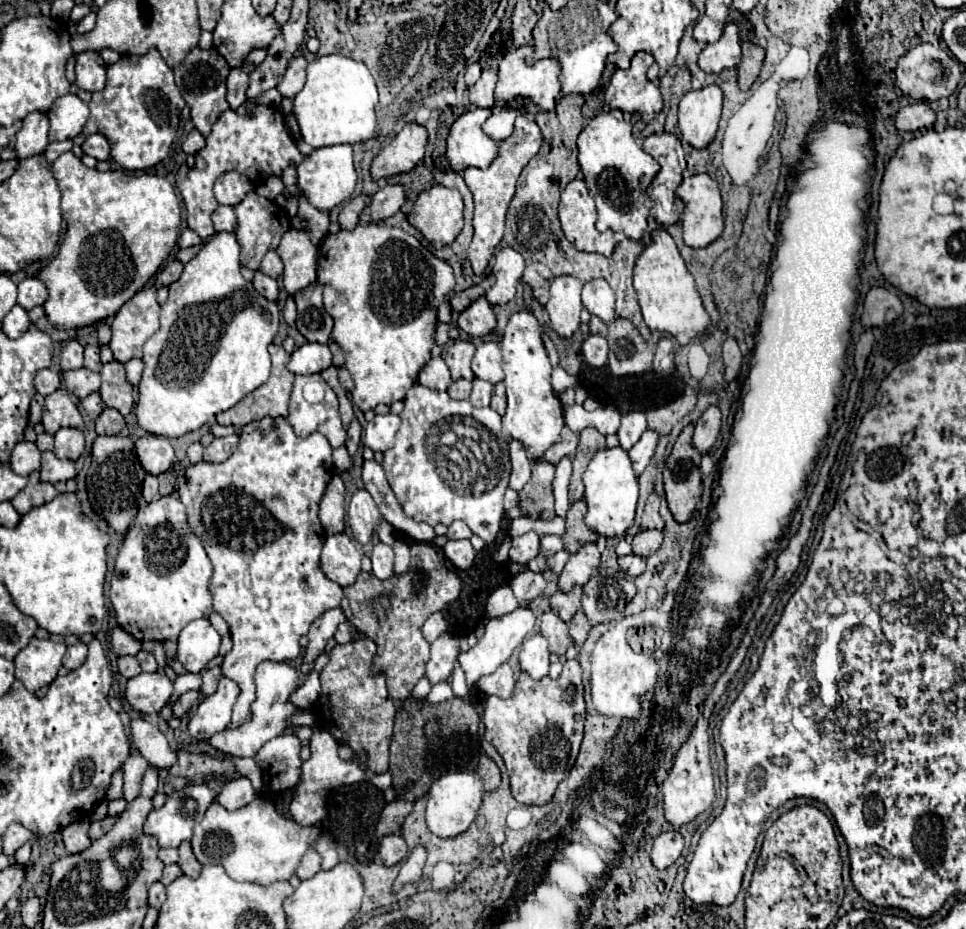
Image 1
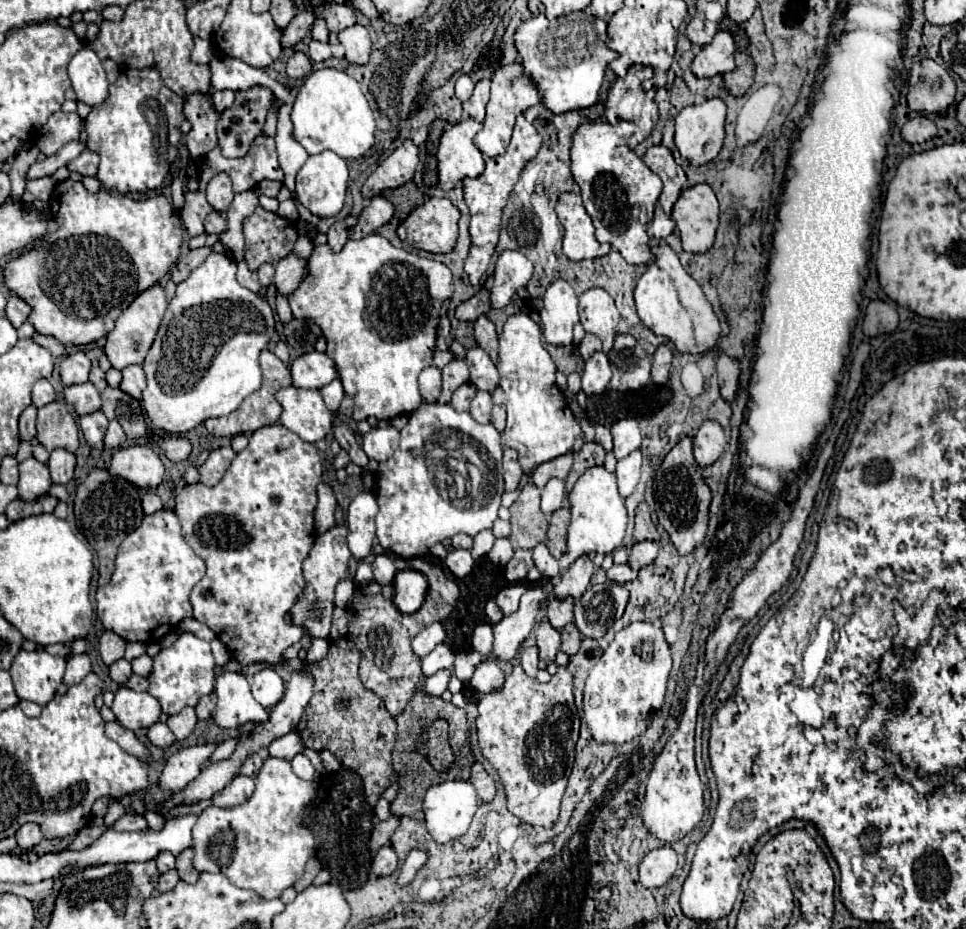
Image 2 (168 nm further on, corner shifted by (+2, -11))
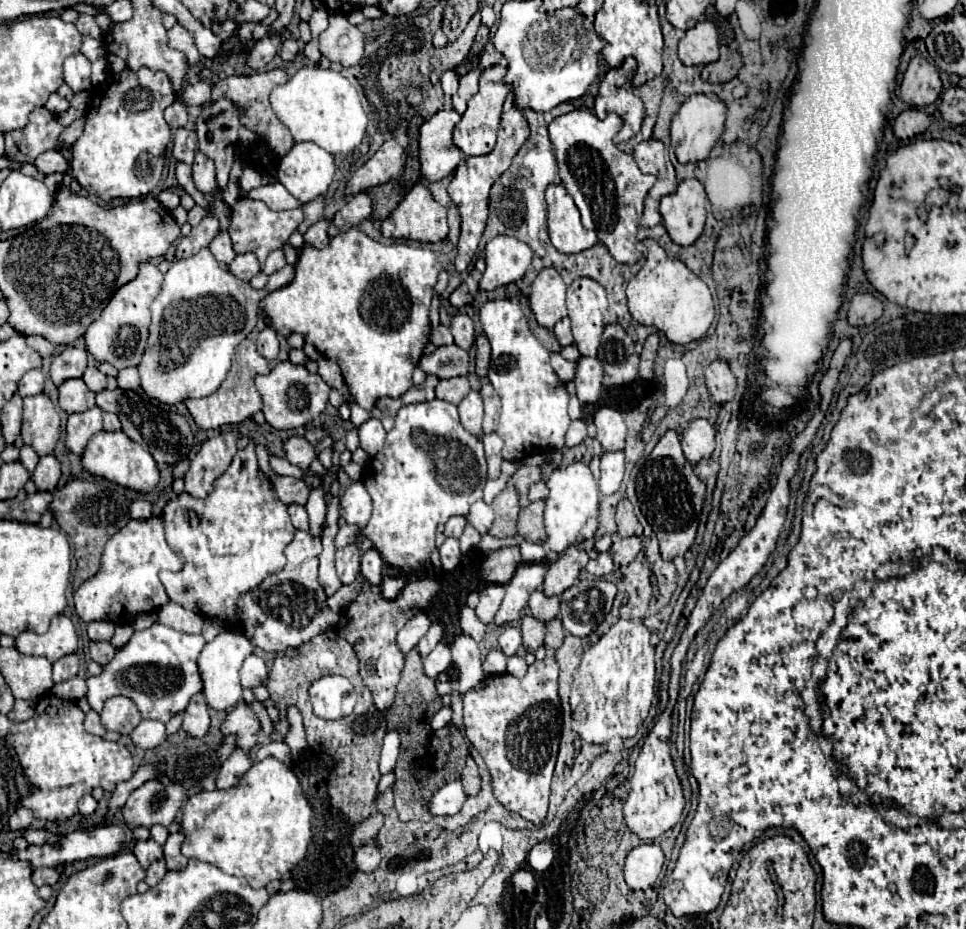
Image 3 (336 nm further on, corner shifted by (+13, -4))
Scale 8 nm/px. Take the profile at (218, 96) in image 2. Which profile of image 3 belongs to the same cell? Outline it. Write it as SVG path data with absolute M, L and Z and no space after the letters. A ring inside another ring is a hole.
M199 80L197 84L185 86L179 94L179 100L185 102L187 106L203 106L203 104L207 104L209 94L211 94L211 84Z

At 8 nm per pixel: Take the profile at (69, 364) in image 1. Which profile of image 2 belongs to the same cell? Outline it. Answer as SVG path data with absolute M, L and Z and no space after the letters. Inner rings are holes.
M82 351L66 355L60 363L60 375L62 375L64 385L86 383L88 381L88 371L90 371L90 361Z

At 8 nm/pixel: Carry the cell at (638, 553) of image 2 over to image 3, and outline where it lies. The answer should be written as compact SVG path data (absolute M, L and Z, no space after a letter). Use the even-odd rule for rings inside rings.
M615 536L613 546L609 548L609 554L617 566L627 566L629 562L635 560L639 550L641 550L641 540L637 536L631 536L631 538L617 538Z

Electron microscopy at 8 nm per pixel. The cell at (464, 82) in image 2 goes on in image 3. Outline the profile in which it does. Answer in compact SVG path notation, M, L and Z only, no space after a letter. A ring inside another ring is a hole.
M451 70L441 76L441 86L443 86L445 96L453 96L453 94L457 92L457 82L459 82L459 78L457 78L457 74L451 72Z

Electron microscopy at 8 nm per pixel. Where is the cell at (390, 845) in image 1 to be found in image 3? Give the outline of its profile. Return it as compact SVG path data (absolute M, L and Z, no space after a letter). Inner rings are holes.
M367 844L367 846L361 846L357 852L355 852L355 864L361 872L373 872L377 870L379 866L379 850L375 844Z

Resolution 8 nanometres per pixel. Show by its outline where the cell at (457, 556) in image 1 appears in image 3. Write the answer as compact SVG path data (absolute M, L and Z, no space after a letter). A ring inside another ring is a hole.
M445 538L439 552L441 552L441 562L443 562L445 570L453 570L461 560L461 550L459 550L457 538Z

